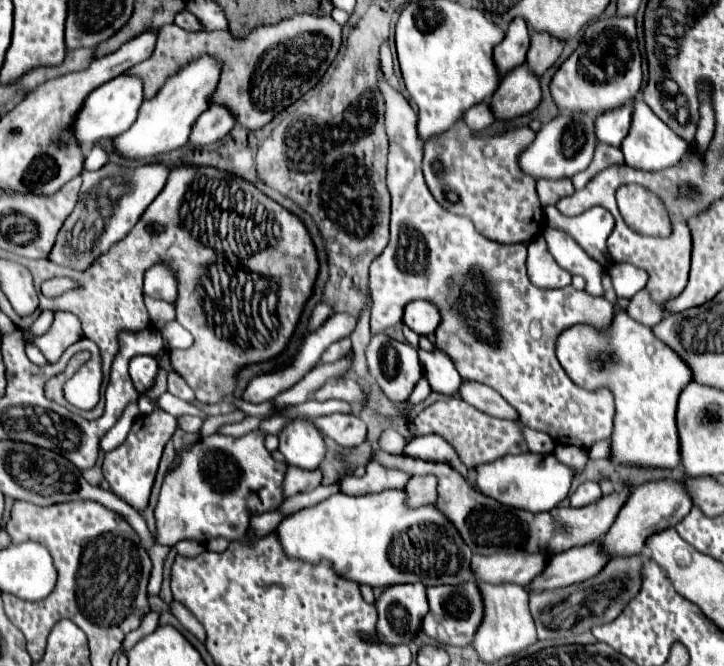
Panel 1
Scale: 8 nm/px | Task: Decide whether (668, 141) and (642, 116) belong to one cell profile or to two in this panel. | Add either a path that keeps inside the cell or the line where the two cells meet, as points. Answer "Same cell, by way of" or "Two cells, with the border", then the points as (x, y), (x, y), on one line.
Same cell, by way of (658, 128)

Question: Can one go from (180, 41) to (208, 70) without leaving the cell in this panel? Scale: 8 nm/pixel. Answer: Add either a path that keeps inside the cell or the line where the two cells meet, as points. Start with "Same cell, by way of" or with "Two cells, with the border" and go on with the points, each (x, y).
Two cells, with the border (156, 95), (160, 88), (164, 86), (166, 80), (182, 66), (200, 56), (212, 55), (221, 60), (221, 76), (211, 103)

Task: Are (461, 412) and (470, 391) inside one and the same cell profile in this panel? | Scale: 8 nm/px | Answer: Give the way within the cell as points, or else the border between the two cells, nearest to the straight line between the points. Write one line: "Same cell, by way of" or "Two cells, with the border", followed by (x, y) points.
Two cells, with the border (461, 399), (484, 414), (519, 423)

